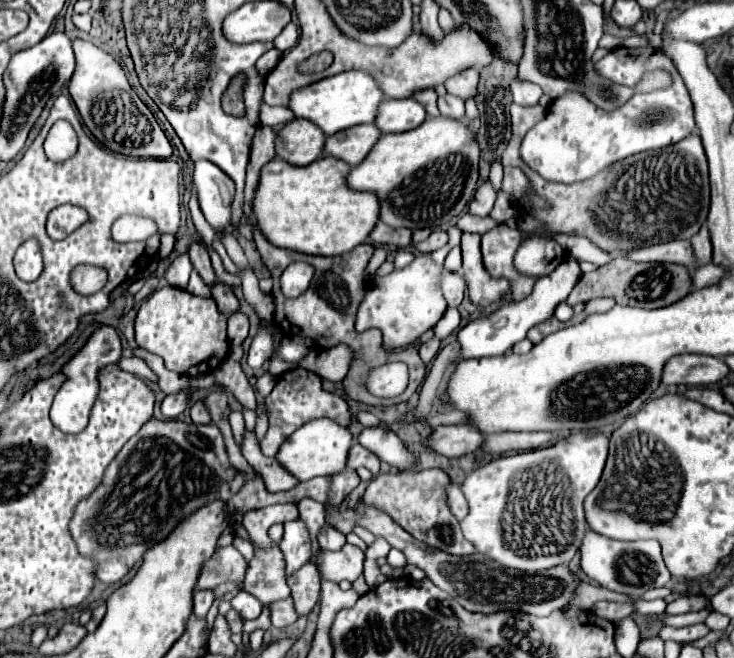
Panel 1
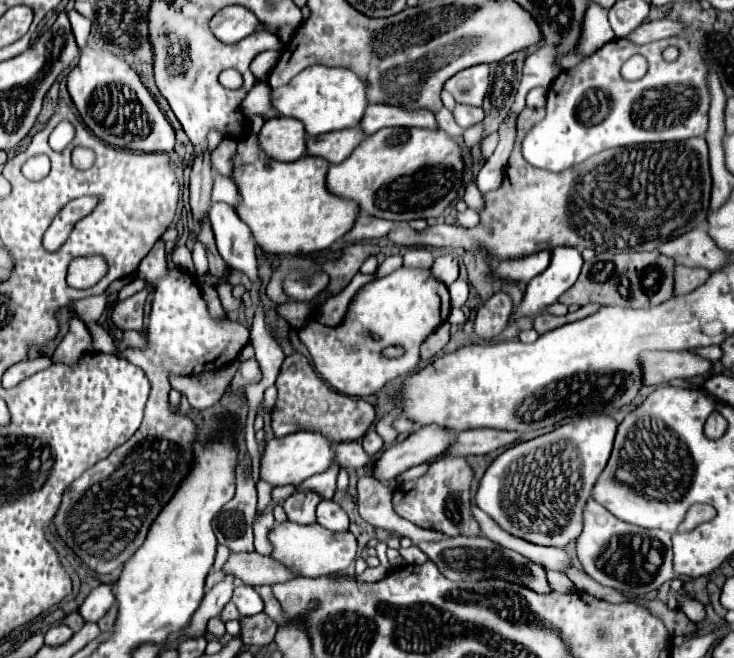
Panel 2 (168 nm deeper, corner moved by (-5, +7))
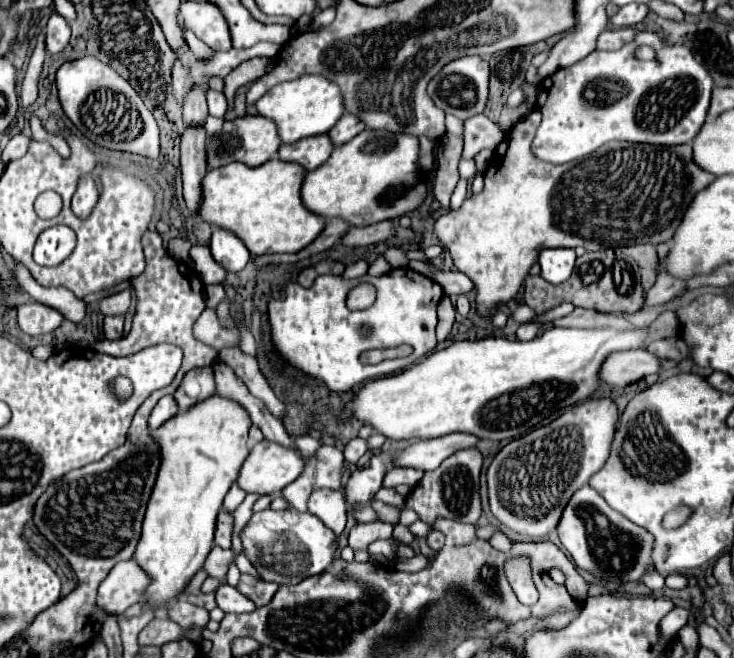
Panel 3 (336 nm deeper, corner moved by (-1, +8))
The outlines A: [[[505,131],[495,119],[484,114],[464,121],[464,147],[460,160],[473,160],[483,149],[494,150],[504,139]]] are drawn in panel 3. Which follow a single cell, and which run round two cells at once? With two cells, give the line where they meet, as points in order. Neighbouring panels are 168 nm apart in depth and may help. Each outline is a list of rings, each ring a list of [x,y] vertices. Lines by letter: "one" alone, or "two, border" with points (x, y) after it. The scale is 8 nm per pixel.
A: one

